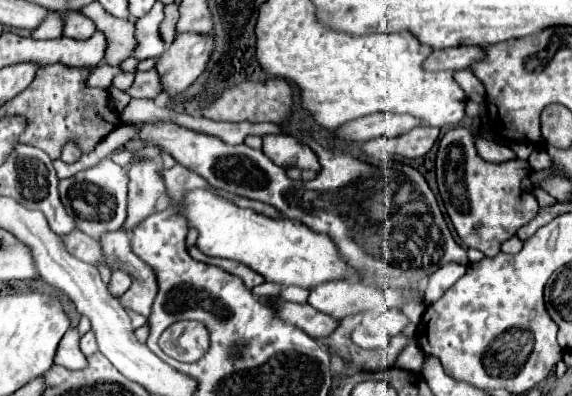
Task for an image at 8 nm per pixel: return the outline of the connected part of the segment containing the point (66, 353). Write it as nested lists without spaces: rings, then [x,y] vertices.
[[[68,329],[64,341],[60,341],[60,345],[58,345],[54,363],[56,363],[56,365],[62,365],[62,367],[66,367],[66,369],[84,369],[86,357],[84,357],[84,353],[80,351],[78,343],[80,343],[80,333],[78,333],[78,329]]]

